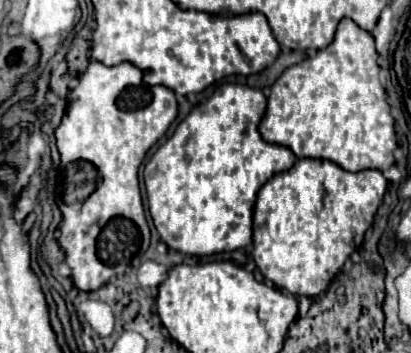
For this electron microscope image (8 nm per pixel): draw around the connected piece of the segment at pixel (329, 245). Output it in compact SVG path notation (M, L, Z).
M303 158L281 174L275 174L257 196L255 222L253 222L253 250L251 256L261 274L277 288L285 288L293 296L319 296L327 290L331 280L339 274L355 246L363 242L367 228L373 224L377 208L383 202L387 180L379 170L347 172L337 164L325 160Z

